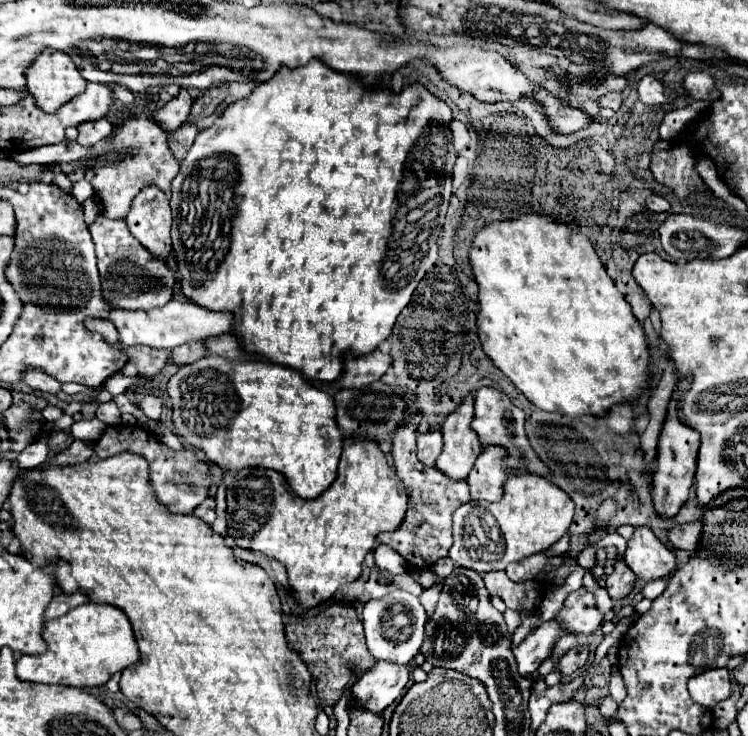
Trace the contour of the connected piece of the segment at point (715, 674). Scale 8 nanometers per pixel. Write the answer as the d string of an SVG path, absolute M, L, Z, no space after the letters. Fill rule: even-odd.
M714 668L708 672L702 672L700 676L694 676L688 680L688 690L694 702L714 708L718 702L730 698L732 684L730 684L730 672L726 668Z

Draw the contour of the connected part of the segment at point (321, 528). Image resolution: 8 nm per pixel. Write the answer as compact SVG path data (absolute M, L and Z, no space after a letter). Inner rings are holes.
M356 440L346 442L338 478L336 482L318 498L304 502L294 496L282 474L264 468L246 468L236 472L234 476L226 476L226 520L228 520L228 536L234 538L238 548L260 552L272 560L278 560L288 572L288 588L294 600L304 608L314 608L320 602L332 598L338 588L346 582L354 582L362 574L362 562L368 552L376 546L376 536L380 532L392 532L404 522L406 514L406 490L396 476L396 470L390 466L388 456L380 452L374 440Z

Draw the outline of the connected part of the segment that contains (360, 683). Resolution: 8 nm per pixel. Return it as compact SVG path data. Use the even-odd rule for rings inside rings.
M376 662L374 668L362 674L352 686L354 704L348 704L348 710L350 706L358 706L368 708L374 714L382 714L384 708L388 708L396 698L400 698L410 678L410 670L414 668L416 668L414 662L410 662L408 666Z

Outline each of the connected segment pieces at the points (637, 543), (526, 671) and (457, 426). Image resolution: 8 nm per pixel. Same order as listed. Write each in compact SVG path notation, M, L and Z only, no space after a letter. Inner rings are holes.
M648 526L634 528L626 546L624 562L642 580L668 578L676 570L676 554L666 548Z
M550 620L550 622L544 622L532 634L528 634L520 644L512 644L512 654L516 658L520 676L530 678L538 670L542 660L550 654L556 640L564 634L566 632L562 632L562 628L558 628L558 624Z
M466 396L458 410L444 418L444 450L436 460L436 468L452 480L466 480L476 458L482 454L478 436L470 432L470 420L474 418L474 396Z

